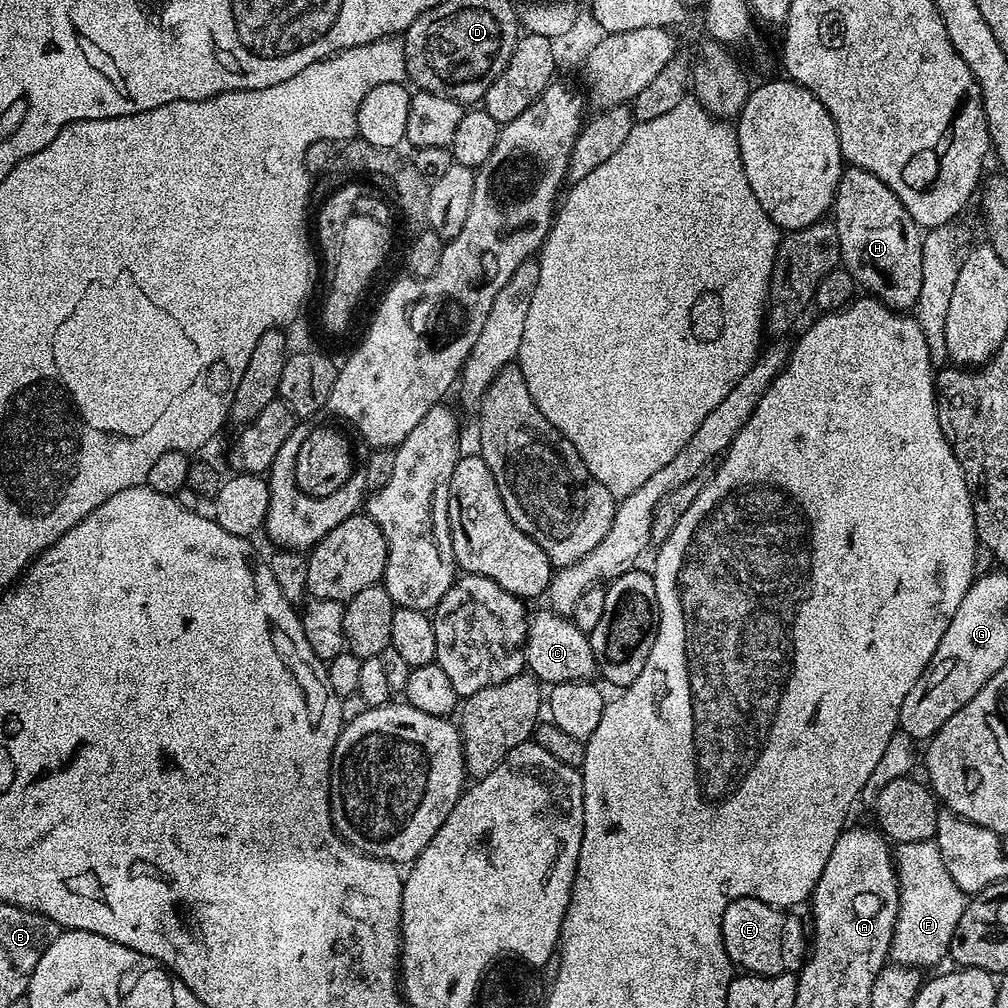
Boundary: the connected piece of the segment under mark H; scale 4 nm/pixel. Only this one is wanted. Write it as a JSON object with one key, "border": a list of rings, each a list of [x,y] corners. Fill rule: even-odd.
{"border":[[[845,167],[836,187],[834,223],[838,230],[842,267],[856,279],[857,285],[867,295],[875,296],[890,308],[915,309],[918,294],[921,293],[924,237],[920,225],[914,222],[914,218],[910,218],[906,206],[898,202],[898,194],[894,194],[894,190],[890,190],[882,178],[874,178],[874,174],[861,168]]]}

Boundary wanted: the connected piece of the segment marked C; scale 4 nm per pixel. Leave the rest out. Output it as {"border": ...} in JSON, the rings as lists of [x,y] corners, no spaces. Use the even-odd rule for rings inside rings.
{"border":[[[543,611],[537,616],[535,613],[528,621],[528,641],[524,647],[527,671],[548,686],[579,680],[591,681],[598,669],[589,633],[578,630],[567,615]]]}

